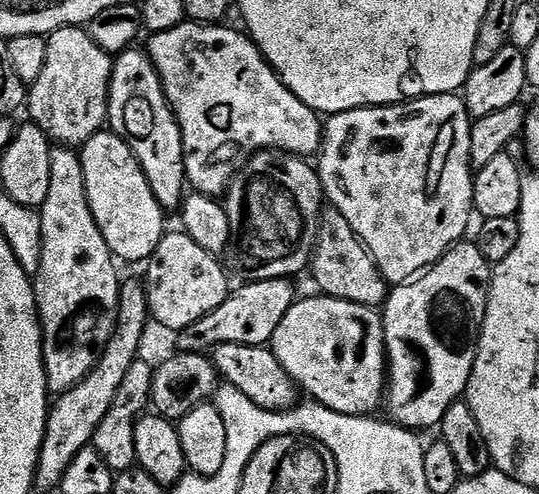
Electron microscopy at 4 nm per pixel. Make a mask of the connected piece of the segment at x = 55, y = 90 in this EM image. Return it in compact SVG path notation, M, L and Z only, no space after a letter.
M65 25L46 37L46 58L40 79L28 89L29 120L39 125L58 147L81 147L88 139L103 132L108 118L111 54L99 48L85 28Z

